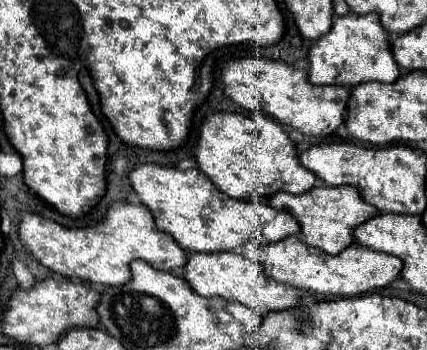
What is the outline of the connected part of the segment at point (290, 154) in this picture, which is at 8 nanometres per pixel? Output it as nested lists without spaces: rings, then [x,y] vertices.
[[[212,113],[200,127],[194,157],[200,171],[232,199],[266,199],[282,189],[294,195],[306,193],[318,181],[312,171],[300,165],[296,145],[282,125],[264,115]]]

